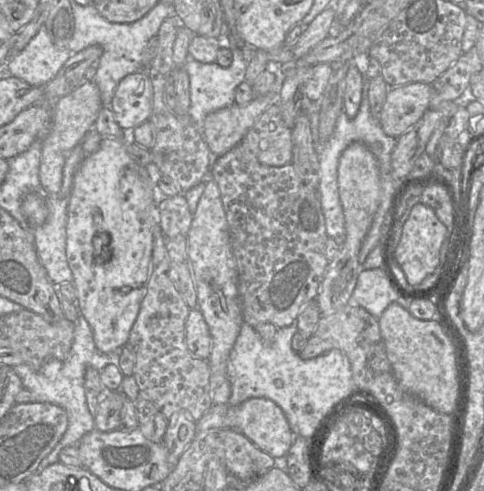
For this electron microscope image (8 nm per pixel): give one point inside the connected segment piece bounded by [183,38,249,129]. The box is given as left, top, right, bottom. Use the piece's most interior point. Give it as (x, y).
(212, 87)

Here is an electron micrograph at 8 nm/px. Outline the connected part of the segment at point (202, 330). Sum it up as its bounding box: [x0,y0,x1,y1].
[185,308,212,360]

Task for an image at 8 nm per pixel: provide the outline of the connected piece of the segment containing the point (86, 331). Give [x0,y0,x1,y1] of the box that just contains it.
[13,313,117,471]

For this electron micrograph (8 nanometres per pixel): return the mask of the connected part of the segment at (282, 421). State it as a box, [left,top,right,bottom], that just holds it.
[196,398,293,459]

